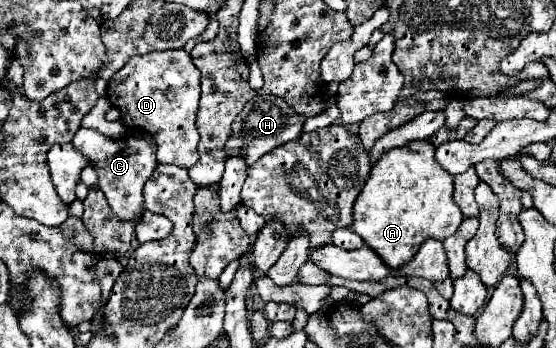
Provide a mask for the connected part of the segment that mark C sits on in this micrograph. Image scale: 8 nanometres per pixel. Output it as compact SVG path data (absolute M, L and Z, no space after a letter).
M79 128L71 144L89 158L89 164L95 168L99 176L99 188L107 196L107 202L119 220L135 222L145 212L143 204L143 186L147 178L153 174L157 166L155 158L155 140L147 136L123 136L123 138L107 138L91 128Z

